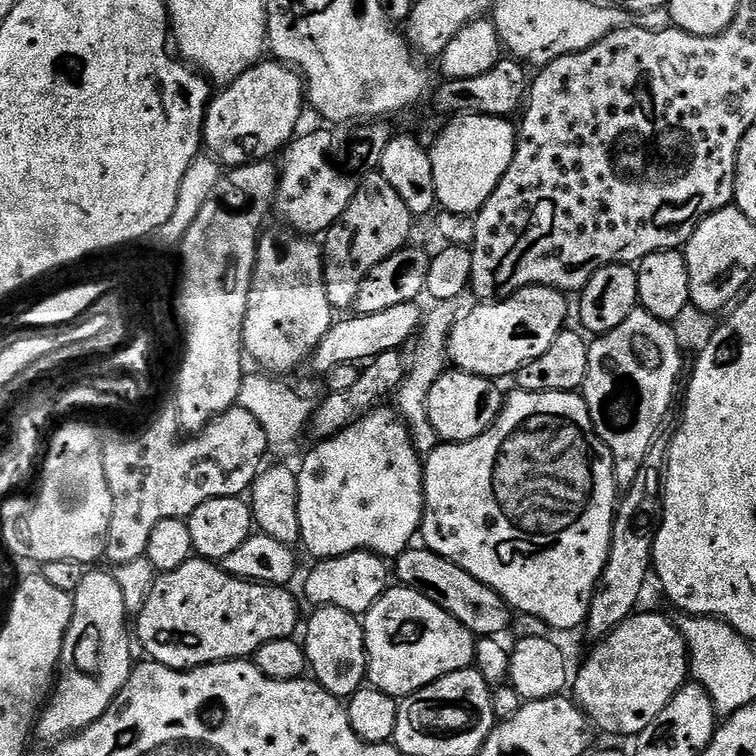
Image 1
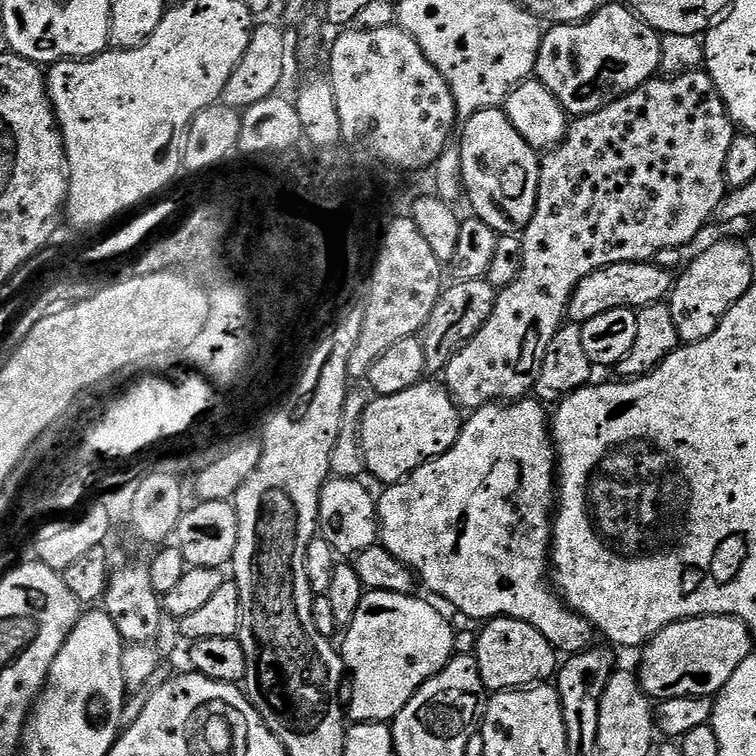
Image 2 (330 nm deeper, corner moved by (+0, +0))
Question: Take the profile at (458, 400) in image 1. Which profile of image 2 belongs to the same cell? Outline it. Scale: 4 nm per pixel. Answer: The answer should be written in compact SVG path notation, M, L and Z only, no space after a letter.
M425 378L420 383L410 386L410 390L402 390L402 394L393 396L376 396L369 399L364 408L364 413L358 425L358 439L360 441L360 453L364 456L364 467L367 475L381 480L381 485L396 484L407 478L418 466L422 466L427 460L438 458L446 454L454 446L454 442L460 436L462 427L461 409L452 401L452 395L443 383Z

